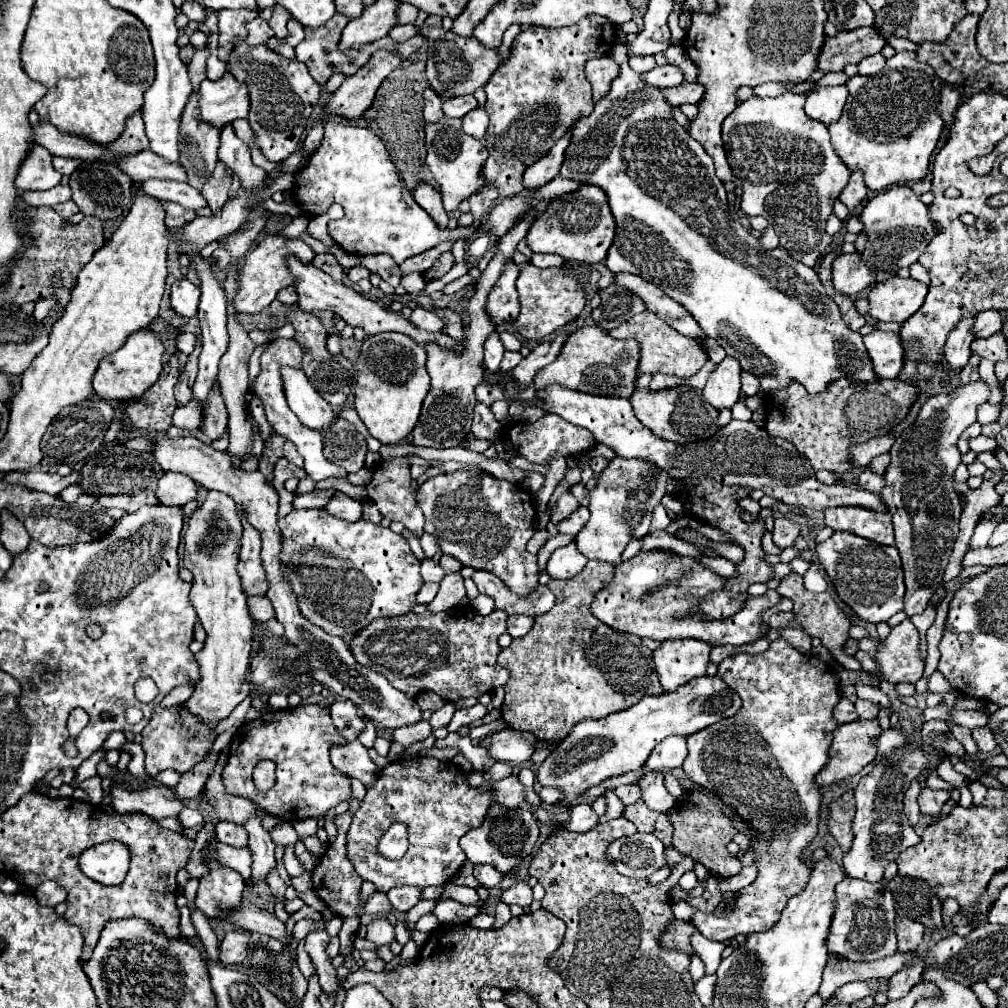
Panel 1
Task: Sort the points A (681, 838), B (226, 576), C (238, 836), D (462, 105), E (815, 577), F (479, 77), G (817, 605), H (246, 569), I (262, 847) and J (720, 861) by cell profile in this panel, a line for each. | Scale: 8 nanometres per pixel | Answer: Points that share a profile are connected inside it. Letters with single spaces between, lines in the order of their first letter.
A J
B
C
D
E
F
G
H
I

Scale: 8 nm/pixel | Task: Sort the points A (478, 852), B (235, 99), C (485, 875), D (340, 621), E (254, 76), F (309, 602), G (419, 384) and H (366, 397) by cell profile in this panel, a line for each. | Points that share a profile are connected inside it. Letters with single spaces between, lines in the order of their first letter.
A
B
C
D F
E
G H

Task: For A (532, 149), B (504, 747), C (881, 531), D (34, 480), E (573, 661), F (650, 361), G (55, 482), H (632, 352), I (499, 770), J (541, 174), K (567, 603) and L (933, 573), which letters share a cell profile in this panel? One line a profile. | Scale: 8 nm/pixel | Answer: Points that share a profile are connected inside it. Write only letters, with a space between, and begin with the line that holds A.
A
B
C
D G
E K
F
H
I
J
L

